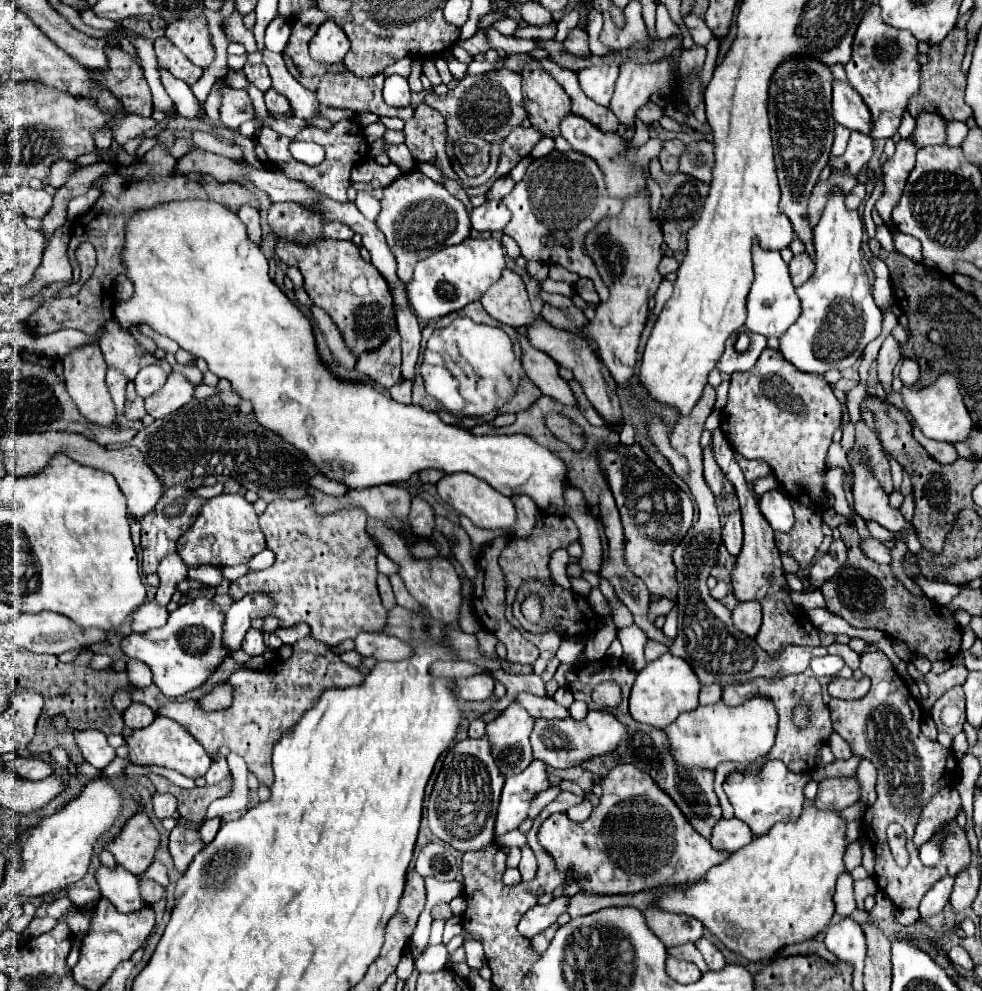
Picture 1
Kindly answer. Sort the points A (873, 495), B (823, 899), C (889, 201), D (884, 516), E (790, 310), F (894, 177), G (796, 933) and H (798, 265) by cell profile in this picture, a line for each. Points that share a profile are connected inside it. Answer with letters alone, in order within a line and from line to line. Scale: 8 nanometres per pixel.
A D
B G
C F
E
H

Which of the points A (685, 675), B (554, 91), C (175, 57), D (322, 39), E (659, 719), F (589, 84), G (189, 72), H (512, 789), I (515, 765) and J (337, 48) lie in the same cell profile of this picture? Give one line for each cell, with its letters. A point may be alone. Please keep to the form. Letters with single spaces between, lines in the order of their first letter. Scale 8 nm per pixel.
A E
B
C G
D J
F
H
I

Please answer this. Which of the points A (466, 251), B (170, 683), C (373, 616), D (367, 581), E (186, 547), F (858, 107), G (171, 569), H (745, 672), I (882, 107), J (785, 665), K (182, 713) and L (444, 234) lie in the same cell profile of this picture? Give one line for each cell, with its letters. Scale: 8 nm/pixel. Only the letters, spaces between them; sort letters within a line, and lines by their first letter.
A
B
C D
E
F
G
H J
I
K
L

